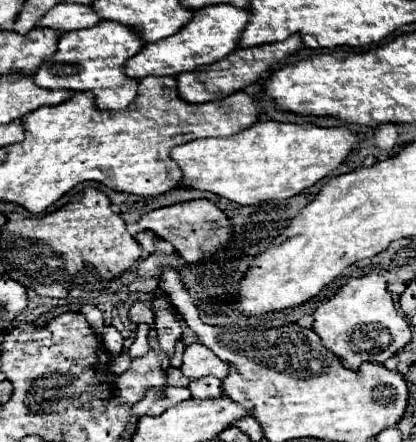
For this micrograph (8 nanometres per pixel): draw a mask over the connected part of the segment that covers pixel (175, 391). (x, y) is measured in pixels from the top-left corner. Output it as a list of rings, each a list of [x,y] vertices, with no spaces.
[[[153,386],[145,392],[143,400],[133,406],[135,416],[159,416],[167,408],[191,398],[187,388],[171,388],[171,386]]]

